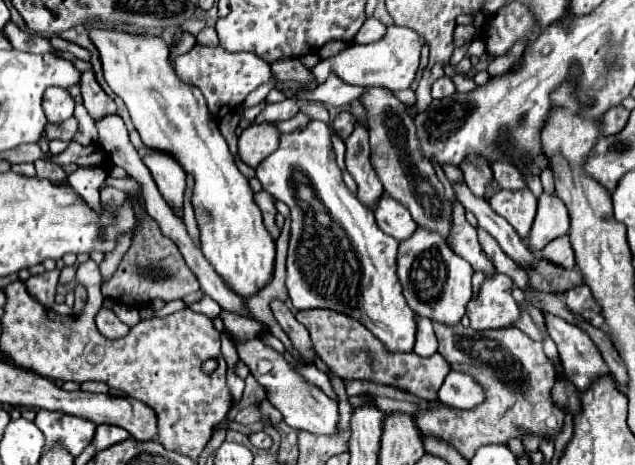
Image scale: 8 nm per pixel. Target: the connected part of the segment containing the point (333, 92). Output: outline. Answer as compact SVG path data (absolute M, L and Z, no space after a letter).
M330 72L326 82L320 84L312 94L304 96L304 100L322 102L326 106L346 106L346 104L354 102L363 93L364 87L346 84L334 72Z

